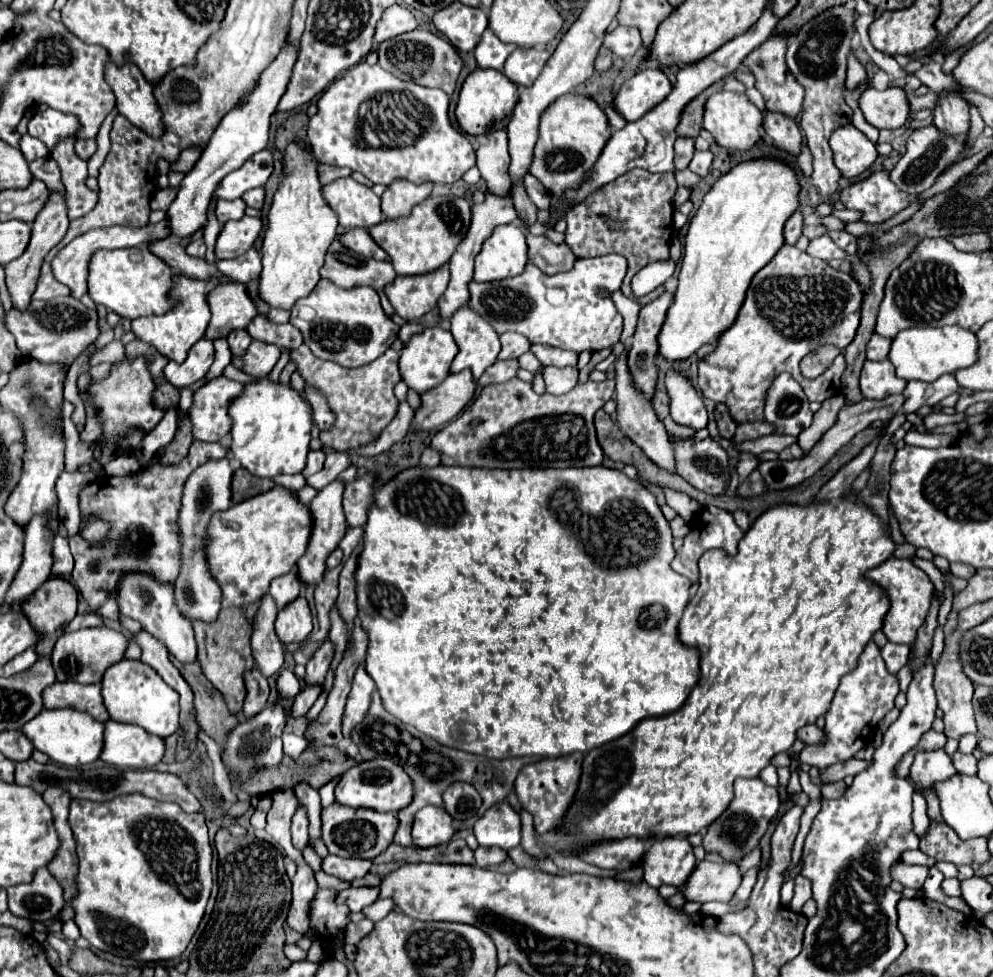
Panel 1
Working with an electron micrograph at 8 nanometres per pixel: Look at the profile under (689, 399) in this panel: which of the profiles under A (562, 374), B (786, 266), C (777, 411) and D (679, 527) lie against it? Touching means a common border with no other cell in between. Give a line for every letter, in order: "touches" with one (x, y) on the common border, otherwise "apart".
A: apart
B: touches (698, 392)
C: apart
D: apart

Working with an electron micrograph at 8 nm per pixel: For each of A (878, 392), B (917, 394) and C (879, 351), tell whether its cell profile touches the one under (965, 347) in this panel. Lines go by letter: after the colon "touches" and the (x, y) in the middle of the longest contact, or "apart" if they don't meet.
A: touches (894, 370)
B: touches (930, 381)
C: touches (889, 348)

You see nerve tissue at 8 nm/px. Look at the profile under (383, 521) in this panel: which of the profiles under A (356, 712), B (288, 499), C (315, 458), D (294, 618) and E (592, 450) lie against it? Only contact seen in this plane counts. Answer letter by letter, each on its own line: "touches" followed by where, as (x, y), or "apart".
A: touches (371, 677)
B: apart
C: apart
D: apart
E: touches (519, 468)

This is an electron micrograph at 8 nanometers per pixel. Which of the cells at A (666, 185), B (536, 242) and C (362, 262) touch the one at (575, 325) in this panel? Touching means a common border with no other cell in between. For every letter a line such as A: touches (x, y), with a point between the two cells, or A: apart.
A: touches (607, 254)
B: touches (554, 273)
C: apart

